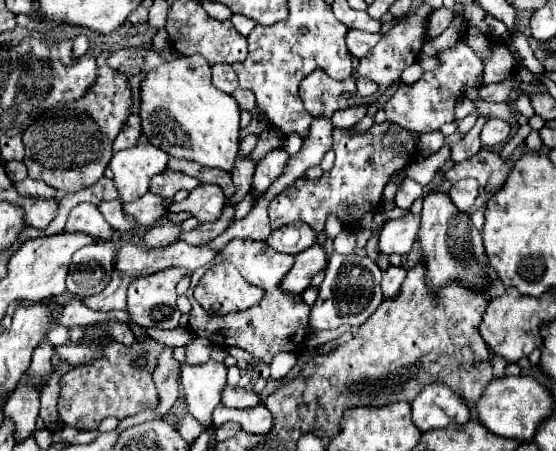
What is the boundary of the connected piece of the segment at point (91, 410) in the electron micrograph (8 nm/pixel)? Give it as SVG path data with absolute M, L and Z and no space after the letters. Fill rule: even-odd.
M107 341L95 365L89 367L83 365L81 369L71 369L61 377L59 415L63 423L85 431L95 431L99 423L109 415L125 419L145 409L155 409L157 389L153 389L151 373L157 365L157 353L161 353L161 349L163 345L159 341L153 341L151 345L137 343L133 347L125 347L117 341ZM139 359L145 359L145 365L137 365Z

